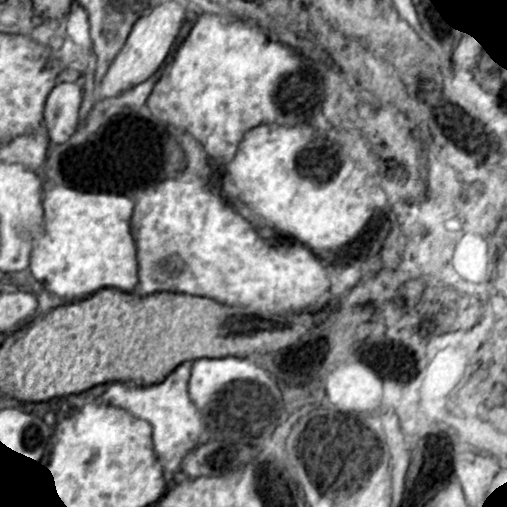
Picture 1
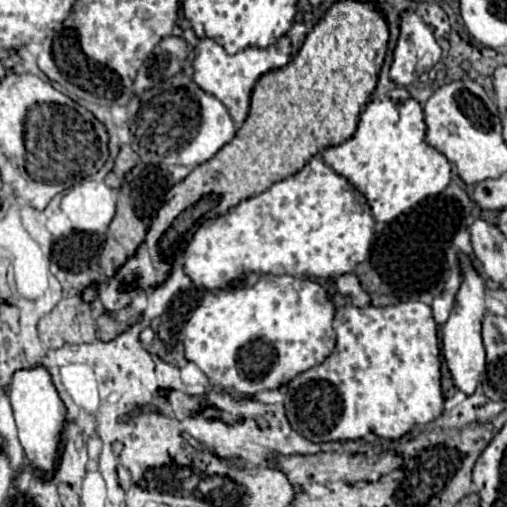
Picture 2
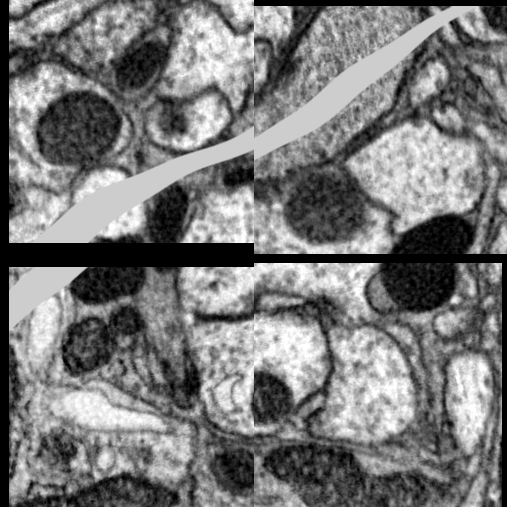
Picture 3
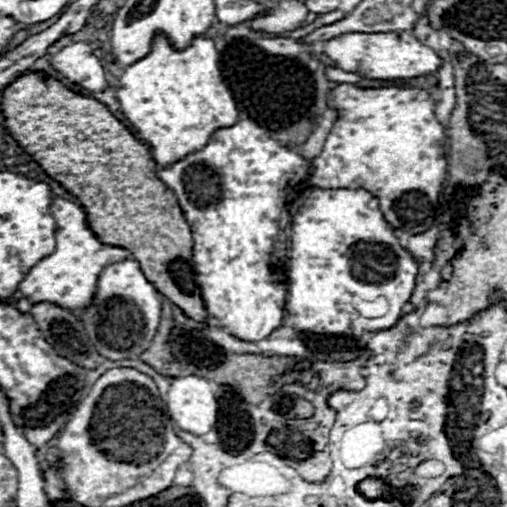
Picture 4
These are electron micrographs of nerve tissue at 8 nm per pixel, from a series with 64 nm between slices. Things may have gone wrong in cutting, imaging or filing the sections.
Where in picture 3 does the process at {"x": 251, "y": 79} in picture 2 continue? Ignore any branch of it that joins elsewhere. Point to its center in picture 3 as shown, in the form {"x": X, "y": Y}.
{"x": 206, "y": 54}

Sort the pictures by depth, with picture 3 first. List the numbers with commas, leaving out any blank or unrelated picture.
3, 4, 1, 2

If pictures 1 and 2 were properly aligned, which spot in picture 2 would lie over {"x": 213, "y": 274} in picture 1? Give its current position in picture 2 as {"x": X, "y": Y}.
{"x": 273, "y": 212}

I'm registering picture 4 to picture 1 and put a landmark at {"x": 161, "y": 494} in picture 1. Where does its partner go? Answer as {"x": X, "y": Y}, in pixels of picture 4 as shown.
{"x": 0, "y": 296}

